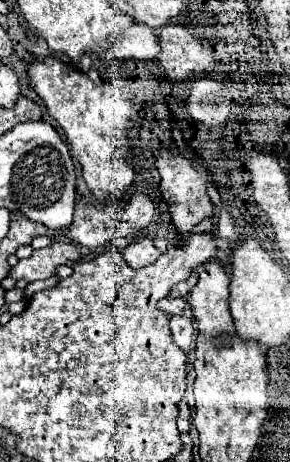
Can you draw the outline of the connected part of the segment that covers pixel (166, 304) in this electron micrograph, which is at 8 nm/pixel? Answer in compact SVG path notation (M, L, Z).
M162 298L162 300L158 302L158 306L160 306L160 310L168 312L170 316L174 316L174 314L184 314L184 312L186 312L186 300L184 300L184 298Z

